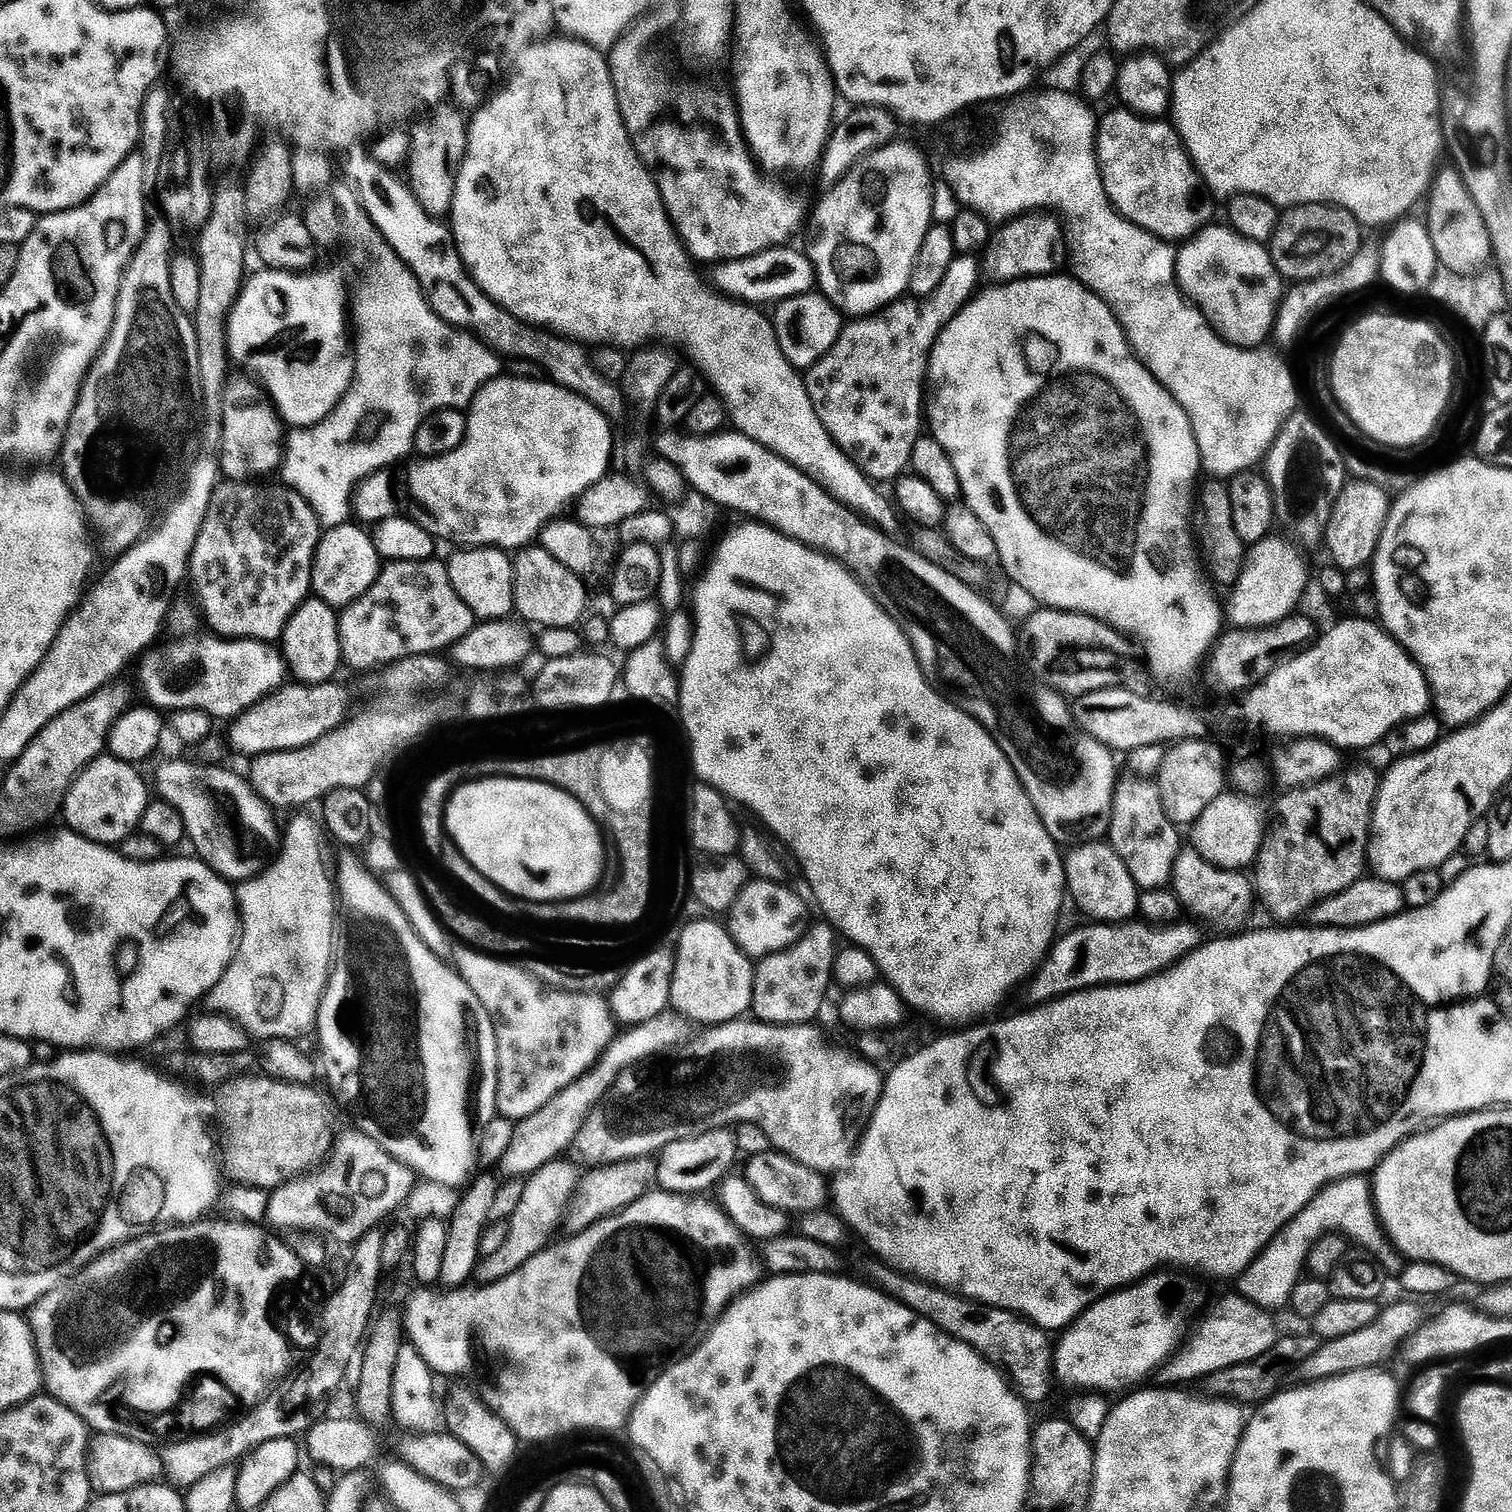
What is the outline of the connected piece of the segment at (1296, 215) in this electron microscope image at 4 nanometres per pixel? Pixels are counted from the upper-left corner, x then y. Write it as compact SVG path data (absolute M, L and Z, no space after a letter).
M1327 202L1296 204L1279 213L1276 229L1266 247L1272 257L1273 269L1285 281L1307 282L1342 268L1360 248L1360 231L1362 225L1359 220Z

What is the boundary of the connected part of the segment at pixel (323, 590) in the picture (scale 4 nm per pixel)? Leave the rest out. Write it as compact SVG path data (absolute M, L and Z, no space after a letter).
M345 522L337 528L327 529L323 533L326 542L318 542L315 545L318 576L310 576L310 590L318 590L318 594L322 594L322 601L329 604L333 610L344 610L355 605L380 575L382 561L372 544L371 535L363 527L360 529L355 526L360 527L355 523Z

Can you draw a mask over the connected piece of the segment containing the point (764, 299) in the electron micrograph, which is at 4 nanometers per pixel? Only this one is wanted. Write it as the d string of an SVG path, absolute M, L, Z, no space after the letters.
M792 246L768 248L753 256L745 256L743 260L721 263L717 268L720 269L716 272L715 287L723 295L752 306L772 306L781 300L809 295L816 283L816 271L812 269L812 261L803 251L795 252Z

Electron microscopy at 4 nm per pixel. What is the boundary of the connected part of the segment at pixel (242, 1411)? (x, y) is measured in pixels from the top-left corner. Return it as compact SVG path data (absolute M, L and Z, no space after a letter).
M188 1372L188 1376L180 1380L180 1388L176 1388L176 1400L172 1400L168 1408L156 1408L156 1412L139 1412L138 1420L148 1428L156 1428L160 1436L196 1437L239 1421L247 1415L249 1407L232 1388L232 1384L224 1380L224 1376L216 1376L216 1372Z

